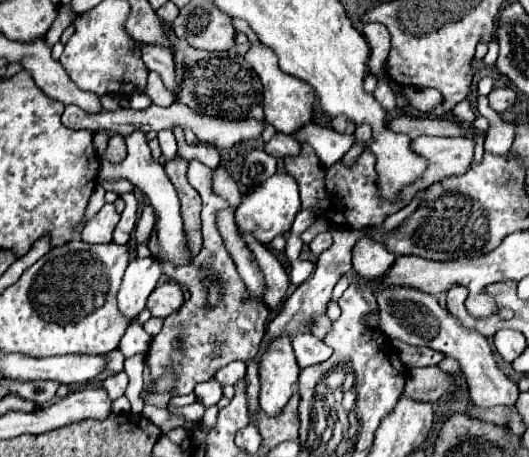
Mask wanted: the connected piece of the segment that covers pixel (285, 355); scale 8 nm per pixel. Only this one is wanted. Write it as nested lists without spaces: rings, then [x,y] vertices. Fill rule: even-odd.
[[[277,338],[271,342],[271,350],[263,354],[263,362],[259,364],[259,404],[267,416],[279,416],[285,410],[291,396],[297,392],[299,372],[301,368],[295,360],[291,340]]]

